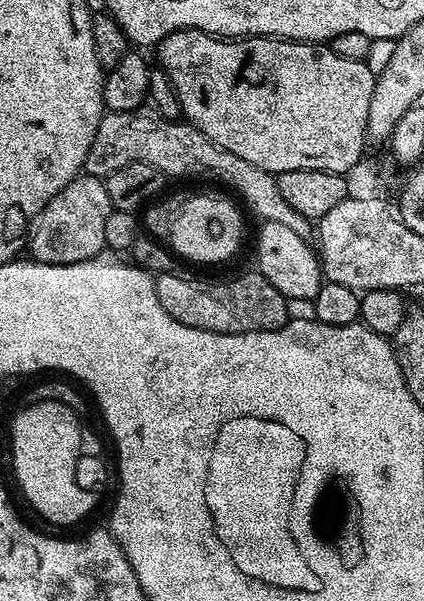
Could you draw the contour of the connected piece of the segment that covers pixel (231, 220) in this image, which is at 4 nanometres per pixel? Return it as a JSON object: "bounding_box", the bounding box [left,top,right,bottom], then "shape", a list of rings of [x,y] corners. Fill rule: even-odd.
{"bounding_box":[168,193,242,265],"shape":[[[202,193],[199,197],[187,196],[183,200],[182,210],[176,217],[168,238],[169,246],[181,260],[183,257],[198,265],[218,265],[221,261],[228,260],[241,247],[242,217],[238,214],[239,206],[233,200],[230,201],[213,197],[210,193]]]}

